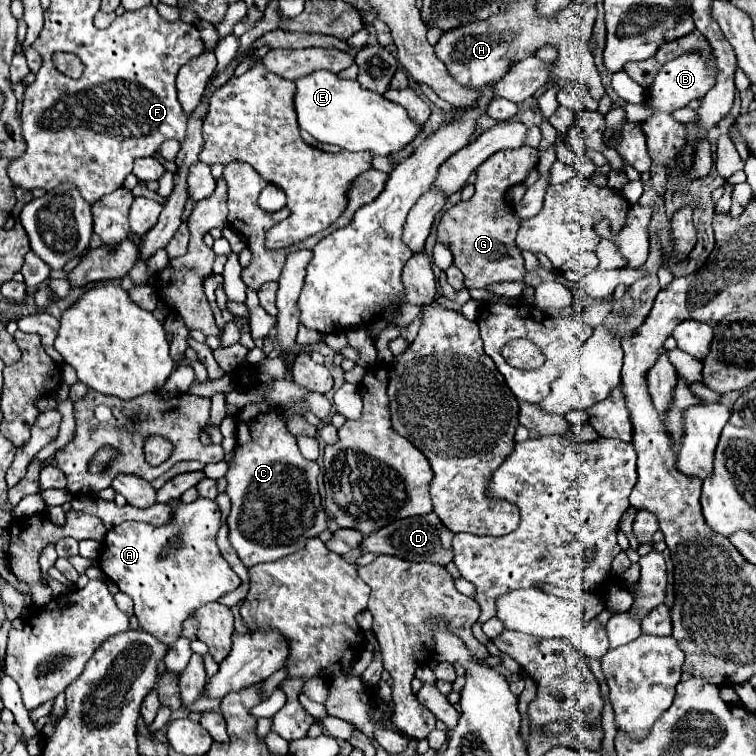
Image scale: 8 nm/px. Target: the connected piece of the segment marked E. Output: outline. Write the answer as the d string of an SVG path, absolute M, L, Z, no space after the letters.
M317 70L295 80L295 86L297 92L293 104L299 126L317 142L337 144L351 152L371 150L375 156L387 156L407 146L421 128L409 120L403 106L389 102L371 90L363 90L357 80L339 78L335 72Z

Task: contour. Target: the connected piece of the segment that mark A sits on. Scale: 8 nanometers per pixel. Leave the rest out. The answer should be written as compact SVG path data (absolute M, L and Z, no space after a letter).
M197 498L195 502L171 500L171 520L163 526L153 526L147 522L123 522L107 532L103 540L103 552L99 556L103 572L135 602L135 616L139 618L141 630L153 634L163 644L173 646L179 638L181 624L195 612L199 606L219 600L225 594L233 592L241 580L231 570L229 562L223 558L217 546L217 532L221 528L221 510L215 500Z

